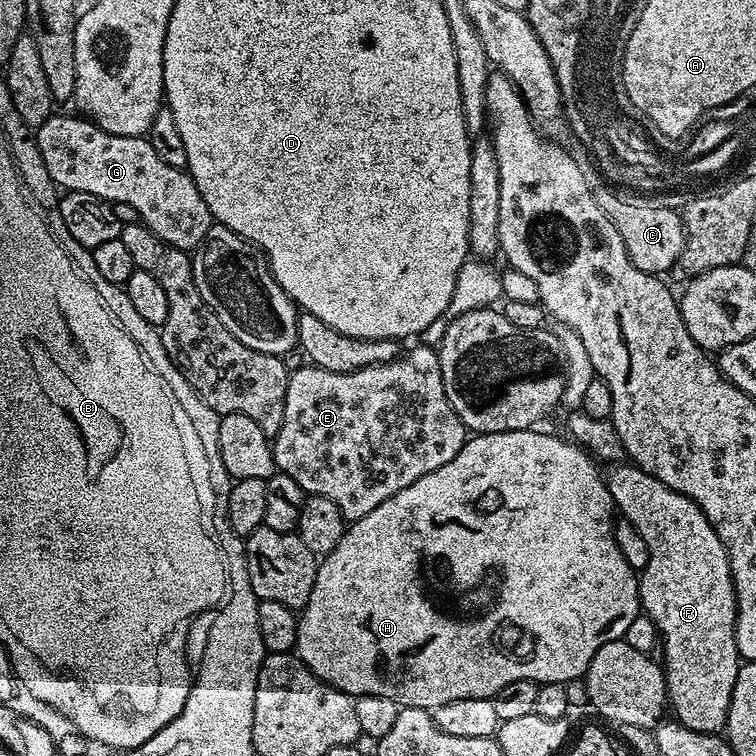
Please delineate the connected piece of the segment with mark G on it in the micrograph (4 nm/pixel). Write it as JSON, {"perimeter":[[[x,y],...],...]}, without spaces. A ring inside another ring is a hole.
{"perimeter":[[[54,114],[46,118],[46,122],[42,122],[42,126],[34,132],[42,162],[46,162],[46,170],[57,189],[94,194],[112,204],[127,202],[129,206],[134,206],[134,210],[138,210],[140,223],[145,224],[154,234],[158,234],[162,242],[185,250],[195,250],[204,241],[208,231],[214,227],[214,221],[206,202],[202,202],[202,194],[198,194],[198,186],[187,171],[162,162],[151,139],[143,136],[119,136],[107,132],[105,128],[99,128],[83,115],[75,115]]]}

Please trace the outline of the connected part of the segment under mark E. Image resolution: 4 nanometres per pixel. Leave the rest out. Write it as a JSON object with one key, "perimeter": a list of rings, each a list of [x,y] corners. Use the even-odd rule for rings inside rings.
{"perimeter":[[[432,346],[419,347],[412,348],[409,352],[407,349],[395,360],[385,364],[366,366],[353,372],[331,372],[315,366],[303,366],[304,368],[298,369],[297,372],[295,369],[288,377],[286,410],[282,414],[282,430],[278,430],[278,434],[272,440],[274,462],[277,469],[286,473],[290,478],[294,478],[294,482],[298,482],[298,486],[302,486],[302,490],[308,496],[330,498],[330,502],[334,502],[334,506],[338,506],[338,510],[342,510],[345,521],[362,519],[366,514],[370,514],[370,510],[374,510],[374,506],[382,506],[382,502],[386,502],[386,498],[398,494],[398,490],[406,490],[406,486],[418,482],[418,478],[422,478],[422,474],[430,474],[430,470],[438,470],[438,466],[446,466],[446,462],[450,462],[450,458],[454,458],[454,454],[458,454],[458,450],[462,450],[466,439],[466,429],[458,418],[458,414],[454,414],[454,406],[450,406],[450,402],[446,398],[446,386],[442,382],[442,370],[440,369],[440,353]]]}

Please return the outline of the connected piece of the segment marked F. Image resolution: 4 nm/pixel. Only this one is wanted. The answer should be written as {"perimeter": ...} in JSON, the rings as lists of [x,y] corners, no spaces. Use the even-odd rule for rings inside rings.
{"perimeter":[[[631,462],[623,463],[614,465],[610,470],[607,469],[606,479],[615,511],[623,519],[629,520],[634,526],[634,530],[638,530],[638,534],[642,534],[642,538],[646,541],[646,546],[650,550],[650,558],[638,576],[640,581],[640,603],[646,616],[648,612],[649,618],[656,623],[656,628],[660,631],[661,638],[664,639],[664,660],[662,659],[662,667],[664,670],[664,681],[668,687],[668,703],[670,705],[671,715],[678,721],[680,728],[689,728],[695,732],[715,736],[723,733],[728,727],[730,698],[734,694],[734,682],[738,682],[738,670],[742,663],[738,654],[738,646],[736,645],[736,587],[732,581],[732,571],[730,570],[728,555],[718,538],[718,534],[714,530],[714,526],[706,518],[703,510],[693,500],[686,498],[682,494],[678,494],[674,490],[670,490],[670,486],[658,482],[658,478],[646,474],[637,464]]]}

